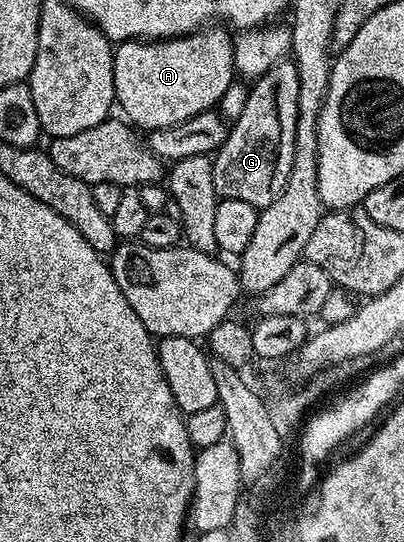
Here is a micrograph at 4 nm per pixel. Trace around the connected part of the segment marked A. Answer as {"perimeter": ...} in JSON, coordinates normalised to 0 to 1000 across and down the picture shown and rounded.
{"perimeter":[[[515,48],[468,66],[423,74],[312,74],[285,83],[277,98],[282,114],[282,166],[287,192],[309,207],[304,212],[339,238],[418,236],[460,225],[502,207],[522,207],[537,197],[579,151],[579,107],[574,105],[577,68],[545,48]]]}

